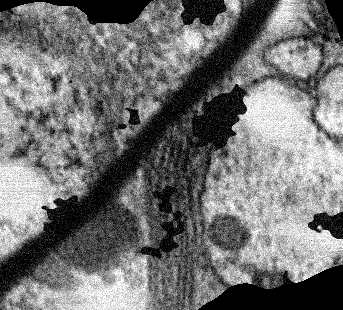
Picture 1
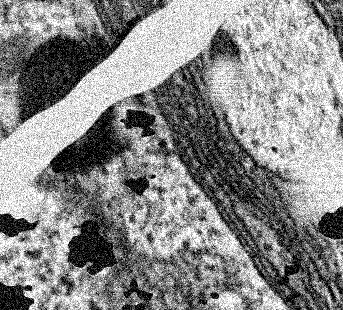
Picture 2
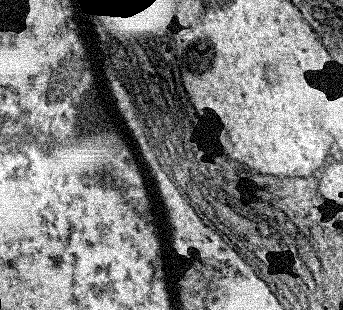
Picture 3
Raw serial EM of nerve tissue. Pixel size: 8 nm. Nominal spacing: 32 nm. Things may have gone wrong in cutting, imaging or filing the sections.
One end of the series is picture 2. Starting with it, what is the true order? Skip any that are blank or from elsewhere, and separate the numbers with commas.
2, 1, 3

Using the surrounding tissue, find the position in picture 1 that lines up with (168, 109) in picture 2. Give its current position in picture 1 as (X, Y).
(152, 213)

